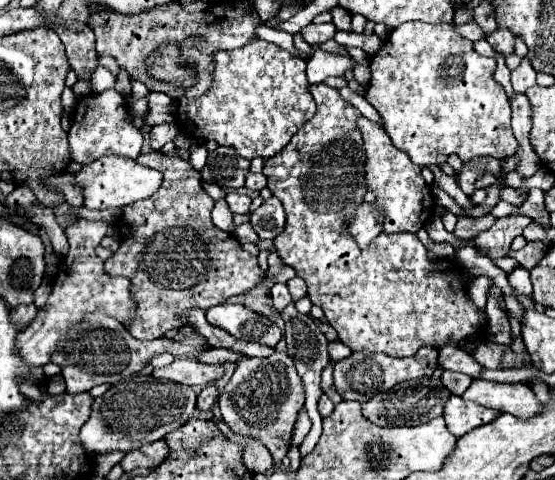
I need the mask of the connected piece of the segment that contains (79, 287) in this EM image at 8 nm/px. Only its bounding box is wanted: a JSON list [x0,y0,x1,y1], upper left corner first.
[16,219,134,369]

